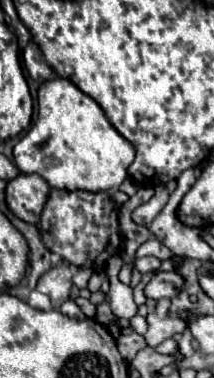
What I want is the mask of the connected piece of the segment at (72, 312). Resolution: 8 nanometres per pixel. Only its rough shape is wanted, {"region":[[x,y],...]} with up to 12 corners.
{"region":[[71,299],[61,305],[61,313],[71,319],[87,319]]}

